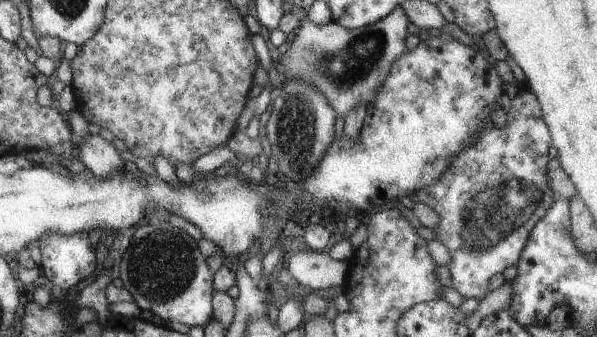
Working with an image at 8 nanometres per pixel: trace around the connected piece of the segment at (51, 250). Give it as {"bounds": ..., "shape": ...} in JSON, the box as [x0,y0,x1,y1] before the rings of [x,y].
{"bounds":[34,234,95,290],"shape":[[[46,234],[34,241],[42,256],[40,272],[48,278],[49,286],[68,290],[94,273],[95,249],[90,245],[88,234]]]}

